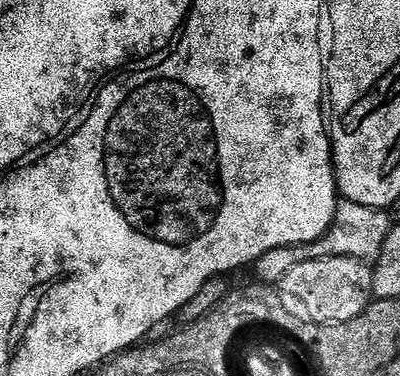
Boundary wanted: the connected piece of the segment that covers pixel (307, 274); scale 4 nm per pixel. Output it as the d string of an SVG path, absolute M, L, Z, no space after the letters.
M318 257L314 261L302 261L302 265L294 265L286 277L278 285L278 294L286 313L290 317L298 317L298 321L317 323L318 325L334 325L354 321L373 302L372 294L373 268L363 259L354 257Z

